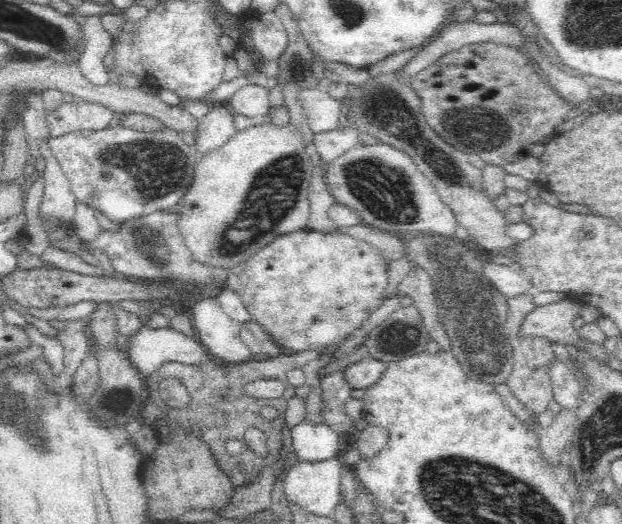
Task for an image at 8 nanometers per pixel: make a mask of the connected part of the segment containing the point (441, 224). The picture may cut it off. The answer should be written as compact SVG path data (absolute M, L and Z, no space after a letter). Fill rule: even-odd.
M387 144L355 146L325 166L327 190L337 204L345 204L361 214L365 226L381 230L403 230L407 234L439 234L457 238L457 218L453 210L441 202L437 188L423 176L413 160L399 148Z

